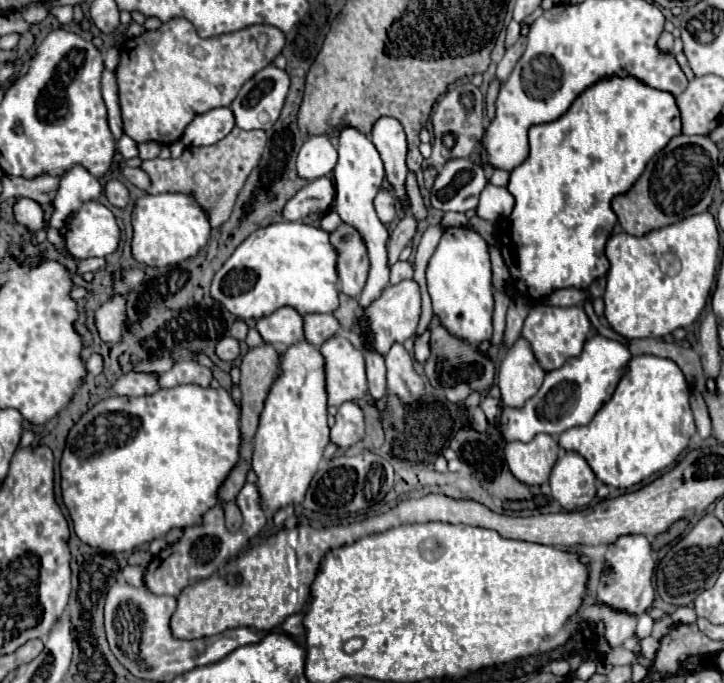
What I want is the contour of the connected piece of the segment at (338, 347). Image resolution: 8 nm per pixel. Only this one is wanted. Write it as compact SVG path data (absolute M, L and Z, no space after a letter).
M330 337L322 347L320 347L324 361L326 361L326 391L328 391L328 405L332 407L340 407L342 403L358 403L360 399L364 399L366 391L368 391L368 383L366 383L366 367L364 367L364 353L354 347L348 339L344 337Z

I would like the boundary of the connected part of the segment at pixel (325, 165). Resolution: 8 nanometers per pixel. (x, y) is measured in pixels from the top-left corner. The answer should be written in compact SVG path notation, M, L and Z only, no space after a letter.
M328 135L310 137L298 153L298 175L306 181L314 181L330 175L334 163L338 163L338 151L332 139Z

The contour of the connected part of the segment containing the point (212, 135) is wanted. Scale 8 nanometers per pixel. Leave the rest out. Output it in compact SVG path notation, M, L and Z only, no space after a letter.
M218 107L198 115L184 131L182 143L192 145L214 145L234 129L234 113L228 107Z

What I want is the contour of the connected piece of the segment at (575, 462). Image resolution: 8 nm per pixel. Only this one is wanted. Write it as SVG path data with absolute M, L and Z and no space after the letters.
M562 453L550 473L552 497L566 509L576 511L586 505L596 495L596 477L586 463L586 459L578 453Z

